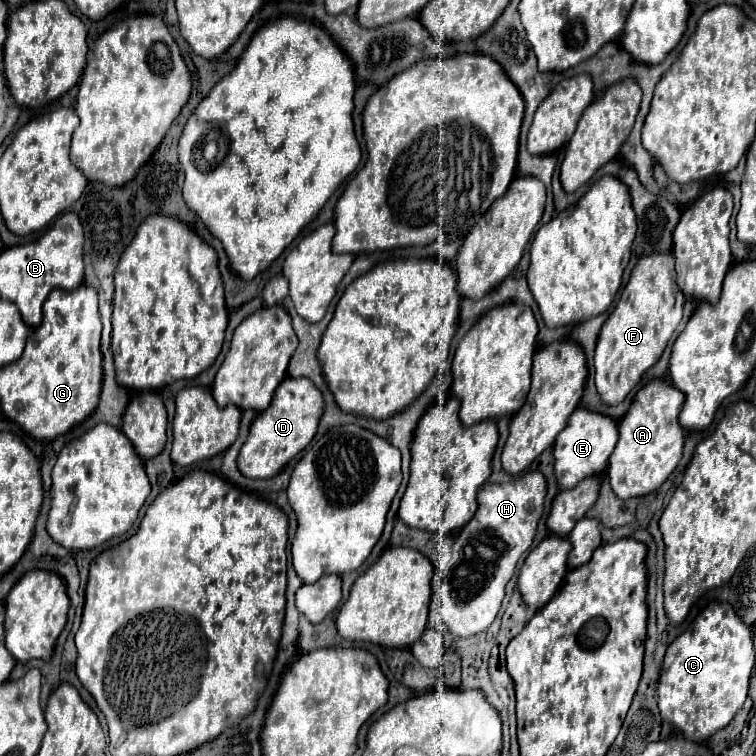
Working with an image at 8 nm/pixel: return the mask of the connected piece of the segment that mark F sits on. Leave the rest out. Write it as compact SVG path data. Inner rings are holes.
M649 254L649 256L639 258L635 268L631 270L631 278L629 278L627 286L621 292L619 304L615 306L615 310L611 312L611 316L605 320L605 324L601 328L597 350L595 350L595 384L597 384L597 390L603 396L605 404L613 406L613 404L623 402L625 396L637 386L643 372L647 372L661 358L669 338L673 336L675 328L681 322L683 302L685 302L685 296L681 294L681 290L675 284L673 254Z

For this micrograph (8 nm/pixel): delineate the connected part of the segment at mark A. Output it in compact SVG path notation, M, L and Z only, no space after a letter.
M651 380L637 392L631 408L619 422L619 442L607 468L611 488L621 500L657 490L675 470L685 442L685 430L679 424L683 398L685 396L667 380Z

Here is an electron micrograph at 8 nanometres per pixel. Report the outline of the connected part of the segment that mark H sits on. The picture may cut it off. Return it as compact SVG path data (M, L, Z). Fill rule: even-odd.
M539 470L527 472L519 480L485 484L479 490L479 508L461 528L453 544L453 564L443 574L443 582L435 592L441 620L453 636L475 636L485 632L495 620L515 566L533 544L537 522L543 516L545 494L547 482Z

